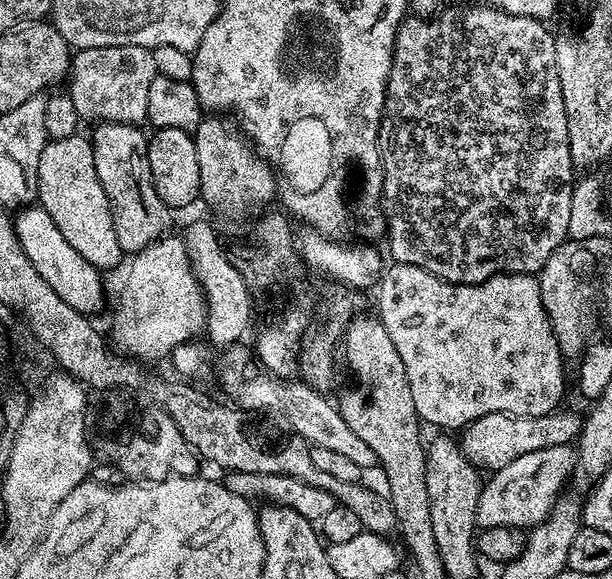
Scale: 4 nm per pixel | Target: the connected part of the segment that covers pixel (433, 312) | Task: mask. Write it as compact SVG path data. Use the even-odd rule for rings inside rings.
M389 263L380 273L376 304L380 307L378 318L382 326L386 326L386 334L390 334L398 355L402 357L402 366L406 366L406 378L410 382L410 394L414 394L416 413L425 425L433 424L436 430L452 430L448 428L463 429L472 421L482 418L491 412L505 412L511 416L546 416L561 407L560 399L564 396L564 363L566 357L560 352L556 344L555 332L551 326L551 318L544 309L542 294L539 290L540 281L535 275L522 272L506 272L492 276L481 284L451 284L440 280L434 274L422 270L418 266L409 264ZM436 328L440 328L440 336L448 332L448 360L440 360L440 380L436 380Z

